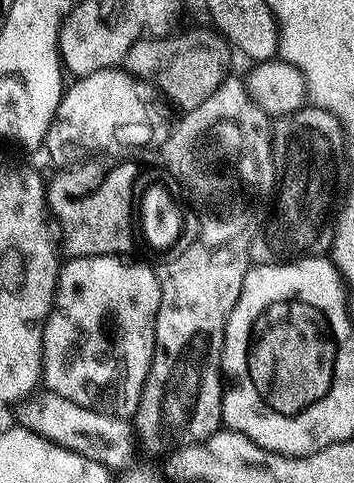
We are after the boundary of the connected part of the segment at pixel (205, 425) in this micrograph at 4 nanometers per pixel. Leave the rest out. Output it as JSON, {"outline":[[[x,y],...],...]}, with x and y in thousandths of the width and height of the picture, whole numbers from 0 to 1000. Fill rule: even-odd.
{"outline":[[[641,157],[627,164],[610,190],[576,207],[554,224],[523,230],[511,238],[514,246],[494,251],[480,265],[480,277],[452,304],[458,327],[469,333],[466,350],[483,369],[494,371],[500,383],[514,387],[514,400],[525,404],[525,416],[537,420],[537,433],[559,453],[559,493],[531,513],[531,522],[508,522],[486,538],[455,545],[444,553],[441,565],[446,586],[452,588],[452,638],[441,646],[441,696],[435,698],[435,743],[424,756],[424,768],[412,781],[412,793],[395,820],[390,851],[373,861],[373,872],[384,884],[387,896],[404,909],[412,907],[480,907],[489,899],[517,899],[525,915],[571,915],[588,903],[599,903],[630,880],[627,872],[627,812],[633,805],[633,776],[627,772],[627,714],[638,702],[638,673],[644,654],[655,638],[678,621],[678,596],[689,596],[689,571],[706,561],[706,507],[712,497],[729,487],[743,460],[751,458],[766,433],[768,420],[780,410],[780,337],[774,331],[774,273],[768,267],[766,238],[729,222],[712,207],[703,188],[695,186],[692,168],[681,159],[658,161]]]}

